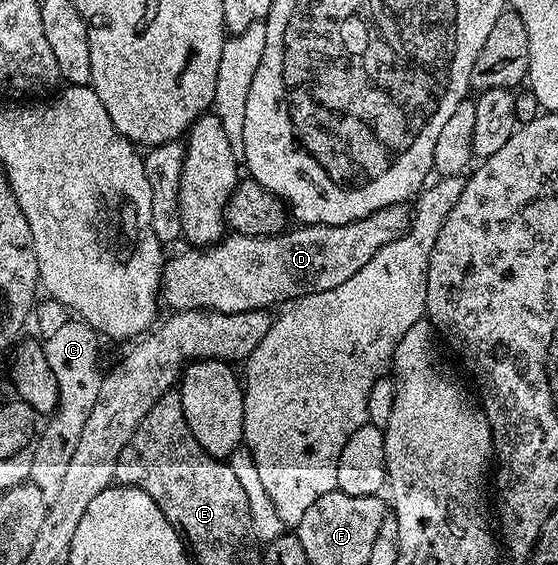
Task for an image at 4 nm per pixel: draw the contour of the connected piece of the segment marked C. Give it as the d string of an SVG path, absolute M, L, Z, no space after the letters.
M77 318L67 320L62 324L55 333L43 339L42 349L48 361L48 366L52 369L52 374L56 377L58 388L58 407L49 417L50 422L47 424L43 434L35 441L34 459L32 461L32 470L29 479L31 483L41 491L41 494L47 502L56 498L60 491L61 482L68 470L69 463L72 462L73 451L80 440L80 433L84 428L84 422L87 421L88 414L91 413L92 407L96 404L96 398L99 397L100 386L102 385L103 373L98 368L98 340L99 333L89 324L82 322Z

